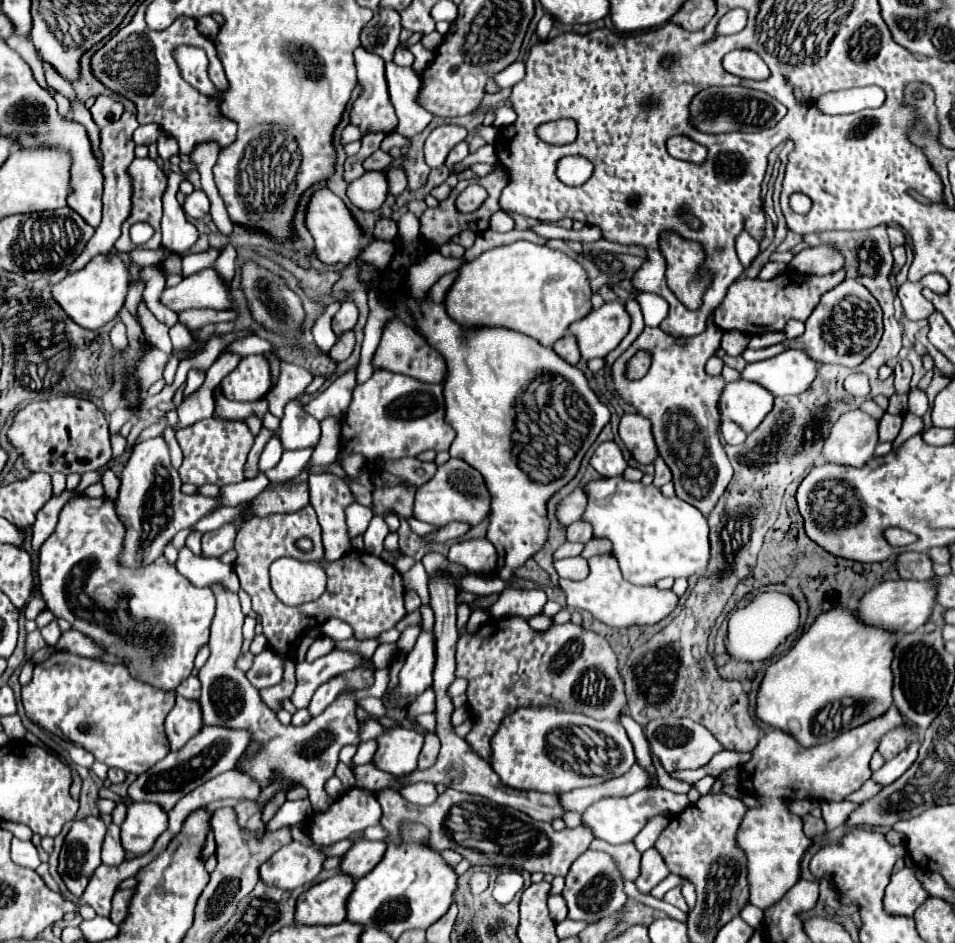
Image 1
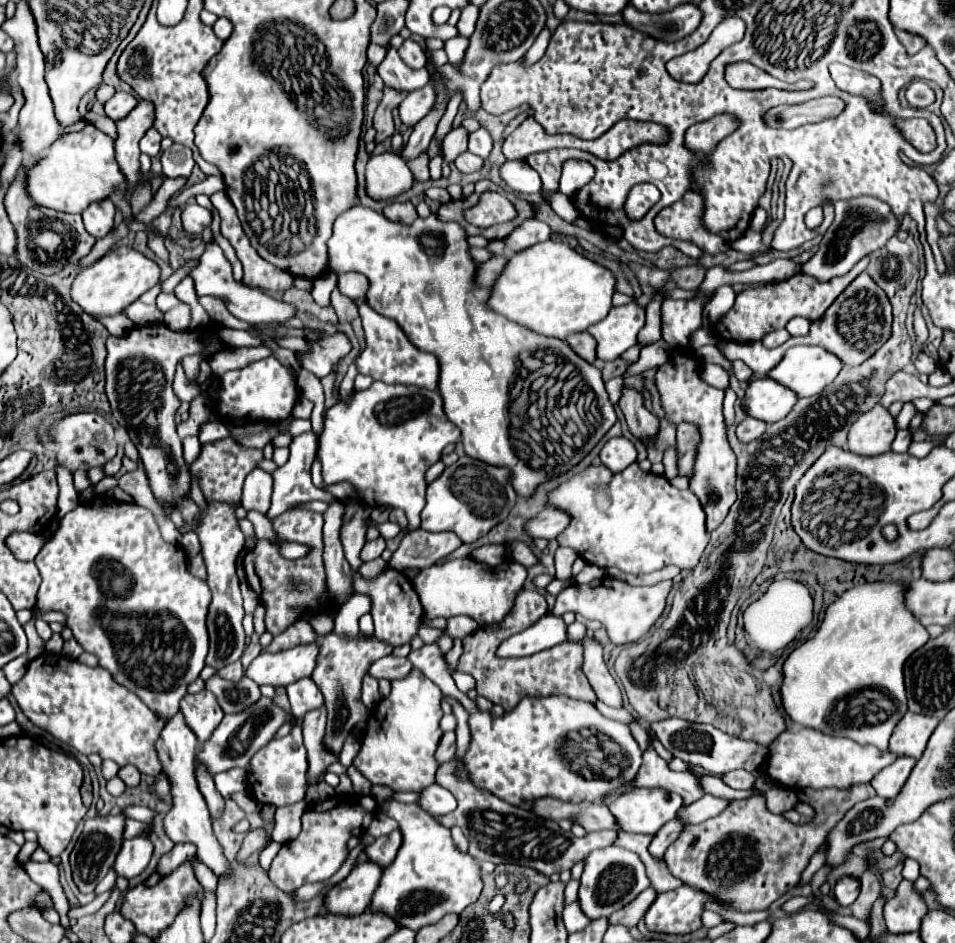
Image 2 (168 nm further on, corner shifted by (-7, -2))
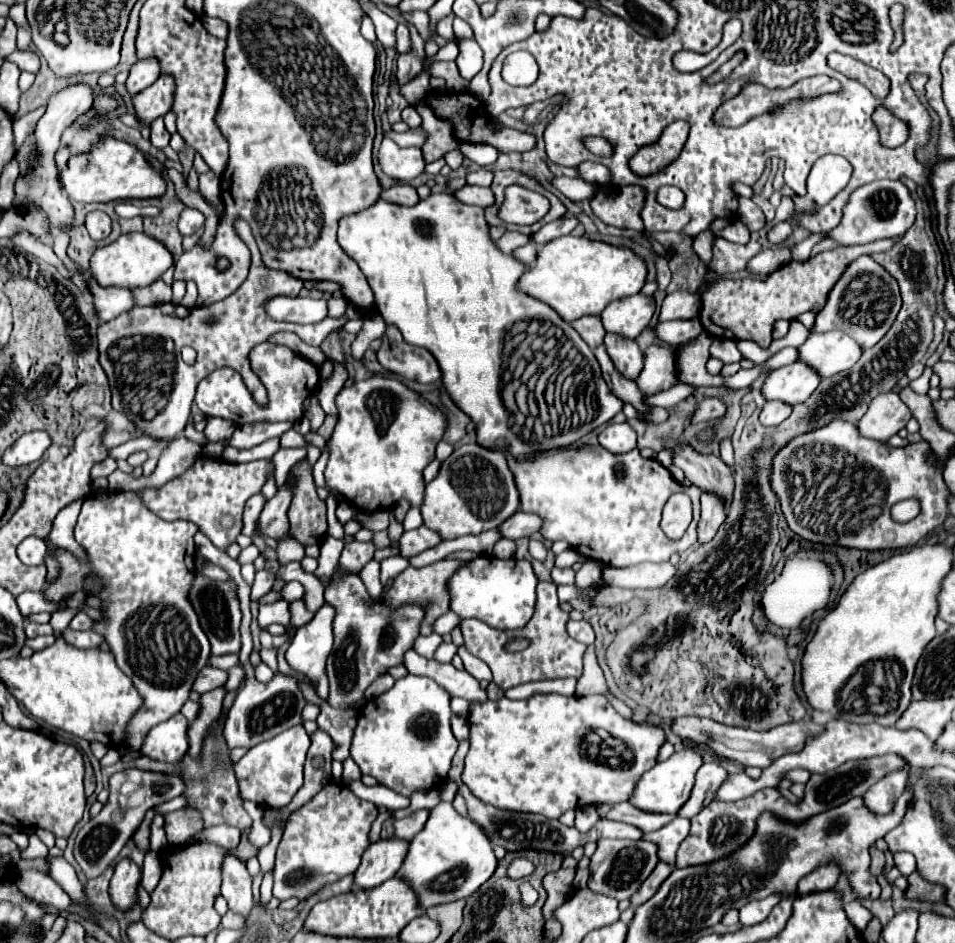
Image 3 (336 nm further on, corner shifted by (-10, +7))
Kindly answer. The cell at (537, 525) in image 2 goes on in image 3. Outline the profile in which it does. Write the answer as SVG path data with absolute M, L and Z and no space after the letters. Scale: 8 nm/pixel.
M515 512L509 520L505 520L497 530L501 534L501 538L507 540L519 540L523 536L531 536L535 532L539 532L541 528L541 518L533 516L533 514L525 514L525 512Z

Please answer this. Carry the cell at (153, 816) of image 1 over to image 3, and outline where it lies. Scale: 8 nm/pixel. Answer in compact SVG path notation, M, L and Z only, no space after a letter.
M121 860L109 884L109 896L119 912L129 912L137 902L137 886L141 882L141 868L131 860Z

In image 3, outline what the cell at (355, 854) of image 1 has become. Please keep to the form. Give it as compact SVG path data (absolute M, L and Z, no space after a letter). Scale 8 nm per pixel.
M415 810L411 816L395 820L395 836L411 840L419 830L423 830L427 816L429 816L429 810Z

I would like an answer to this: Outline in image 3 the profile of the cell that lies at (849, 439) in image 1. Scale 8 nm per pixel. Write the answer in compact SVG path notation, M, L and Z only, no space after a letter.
M887 392L873 398L867 414L859 420L859 432L867 438L885 442L907 426L911 418L909 406L903 404L899 394Z

